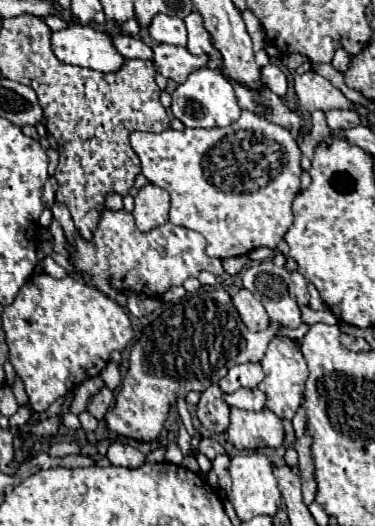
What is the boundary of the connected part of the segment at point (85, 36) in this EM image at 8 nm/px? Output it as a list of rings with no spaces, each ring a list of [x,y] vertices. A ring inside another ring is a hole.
[[[69,25],[63,31],[55,31],[51,43],[53,53],[69,65],[115,73],[125,63],[123,55],[115,51],[111,37],[91,25]]]

